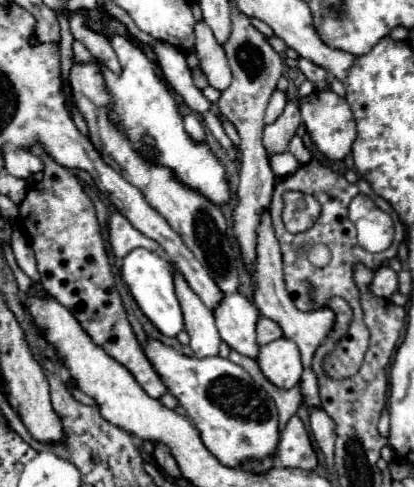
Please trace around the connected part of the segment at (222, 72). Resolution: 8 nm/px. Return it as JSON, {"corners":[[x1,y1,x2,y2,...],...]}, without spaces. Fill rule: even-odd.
{"corners":[[197,22,195,36,195,52,209,84,219,91,227,89,232,82,232,74,223,46,219,46,211,28,205,22]]}

